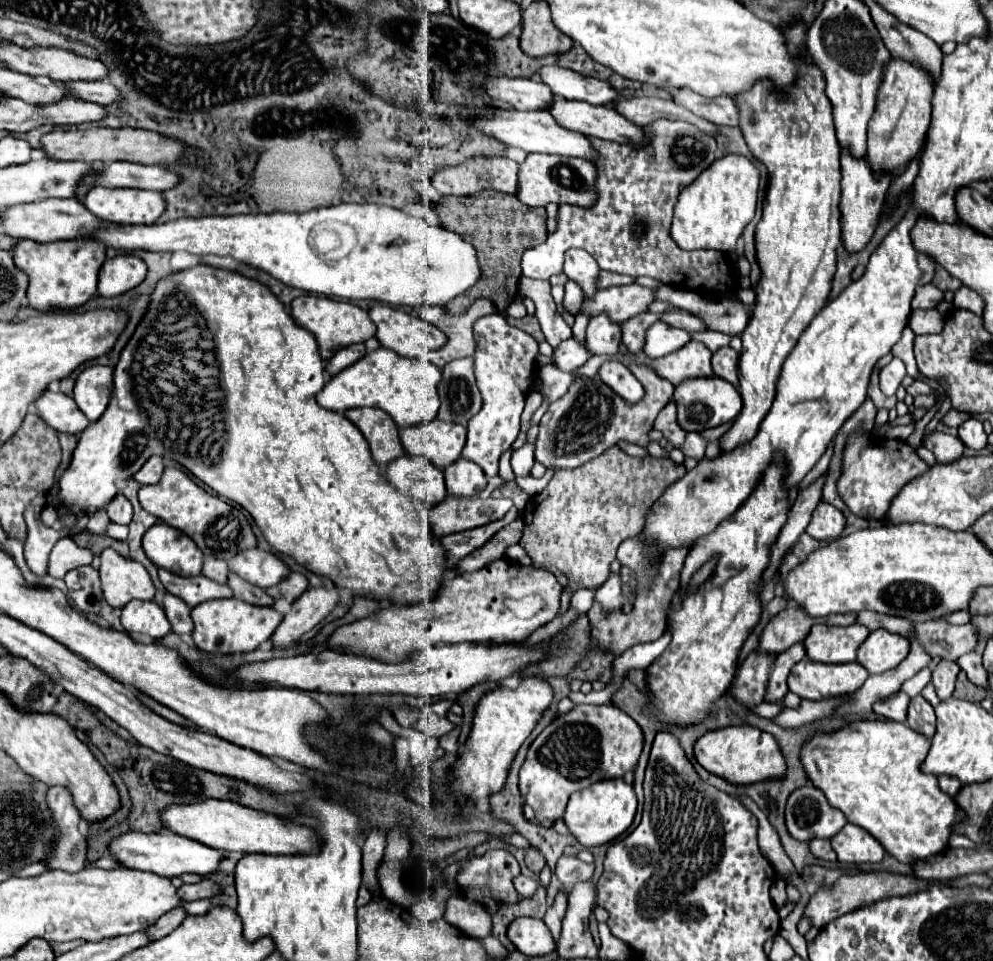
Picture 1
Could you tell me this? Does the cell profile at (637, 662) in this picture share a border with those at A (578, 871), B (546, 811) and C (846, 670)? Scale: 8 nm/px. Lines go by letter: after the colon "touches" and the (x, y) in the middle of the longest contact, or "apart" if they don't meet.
A: apart
B: touches (593, 703)
C: apart

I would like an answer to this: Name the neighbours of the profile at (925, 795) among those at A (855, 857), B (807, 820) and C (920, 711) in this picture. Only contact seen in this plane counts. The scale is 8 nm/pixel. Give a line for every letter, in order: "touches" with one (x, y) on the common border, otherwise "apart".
A: touches (869, 834)
B: touches (828, 801)
C: touches (917, 731)

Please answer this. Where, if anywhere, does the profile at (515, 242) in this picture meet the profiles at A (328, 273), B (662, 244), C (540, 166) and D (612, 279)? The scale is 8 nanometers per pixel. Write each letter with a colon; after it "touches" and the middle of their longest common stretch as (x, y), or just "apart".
A: touches (476, 256)
B: touches (529, 248)
C: touches (527, 204)
D: apart

